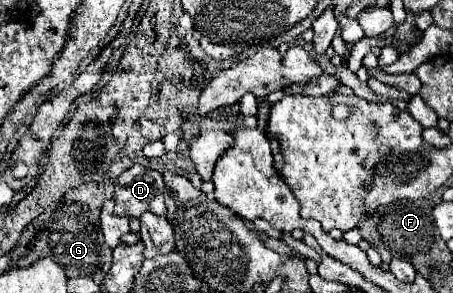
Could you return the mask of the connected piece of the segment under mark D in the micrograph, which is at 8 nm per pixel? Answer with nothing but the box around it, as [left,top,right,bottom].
[114,164,166,218]

